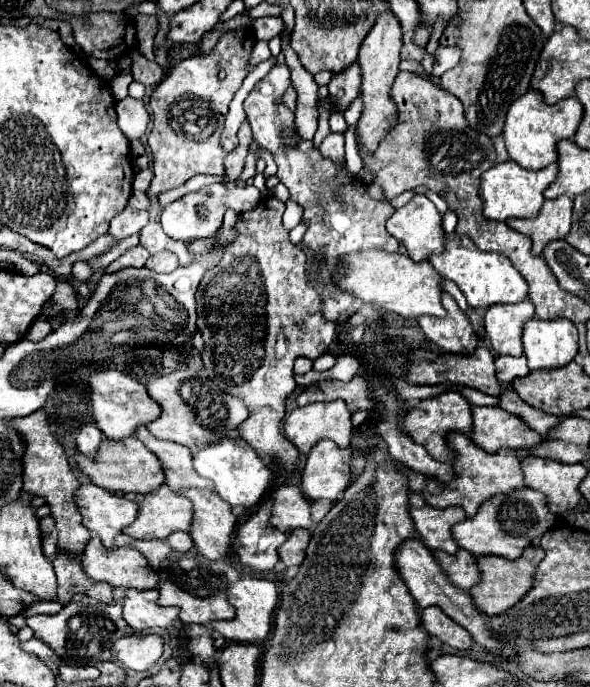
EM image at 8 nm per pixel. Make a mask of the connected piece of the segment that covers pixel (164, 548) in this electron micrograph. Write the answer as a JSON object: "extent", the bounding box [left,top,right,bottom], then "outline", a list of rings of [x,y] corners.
{"extent":[115,533,171,569],"outline":[[[119,533],[119,535],[115,537],[115,545],[117,545],[117,547],[127,545],[127,547],[139,549],[153,569],[159,569],[161,559],[165,559],[165,557],[171,553],[171,547],[169,547],[167,543],[163,543],[163,541],[157,541],[157,539],[153,539],[153,541],[137,541],[137,539],[133,539],[133,537],[127,537],[125,533]]]}

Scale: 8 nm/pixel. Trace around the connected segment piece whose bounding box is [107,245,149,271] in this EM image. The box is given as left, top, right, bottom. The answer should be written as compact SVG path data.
M137 245L133 249L129 249L125 255L121 255L119 259L115 259L107 267L107 271L119 271L119 269L123 269L127 265L139 265L139 267L143 267L147 259L149 259L149 251L145 251L145 247L141 247L141 245Z

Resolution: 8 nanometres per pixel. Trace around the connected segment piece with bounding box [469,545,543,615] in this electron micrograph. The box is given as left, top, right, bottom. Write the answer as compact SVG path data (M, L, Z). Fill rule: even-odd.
M529 545L525 553L517 561L509 561L499 555L481 555L477 557L477 567L481 571L481 581L475 585L469 595L473 599L473 605L483 613L483 615L499 615L501 611L513 607L521 597L531 589L533 585L533 573L543 559L543 549L537 545Z

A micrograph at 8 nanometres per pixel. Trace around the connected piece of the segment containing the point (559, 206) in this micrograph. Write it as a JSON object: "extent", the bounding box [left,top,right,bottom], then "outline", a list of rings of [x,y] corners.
{"extent":[505,195,573,255],"outline":[[[565,195],[545,201],[543,207],[539,209],[537,217],[531,219],[517,219],[517,217],[509,217],[509,221],[505,221],[511,229],[515,229],[517,233],[529,235],[533,241],[531,253],[533,255],[541,255],[543,247],[553,241],[553,239],[565,239],[565,235],[571,229],[571,209],[573,209],[573,201]]]}

